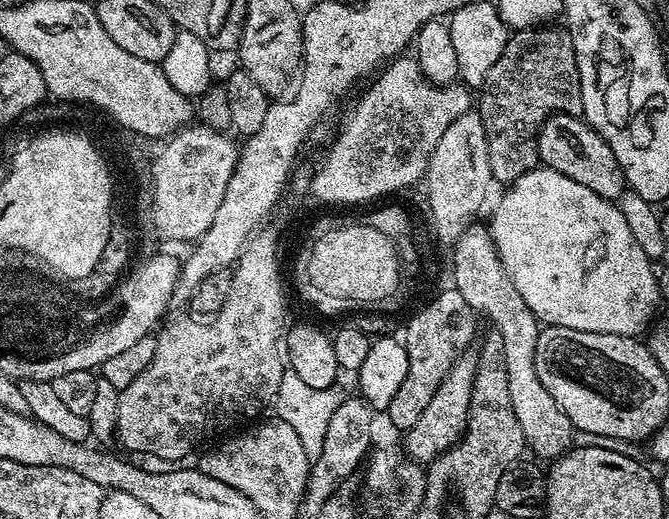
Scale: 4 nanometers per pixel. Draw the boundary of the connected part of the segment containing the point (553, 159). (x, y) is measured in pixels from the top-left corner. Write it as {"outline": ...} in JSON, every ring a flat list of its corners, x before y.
{"outline":[[579,115,552,116,540,127,535,141,540,155,539,163,543,167,558,170,558,174,574,178,574,182,586,186,586,190,594,190,594,194,613,202,619,201,626,190,624,175,618,166,618,158,614,158,614,150,610,150,608,143]]}

